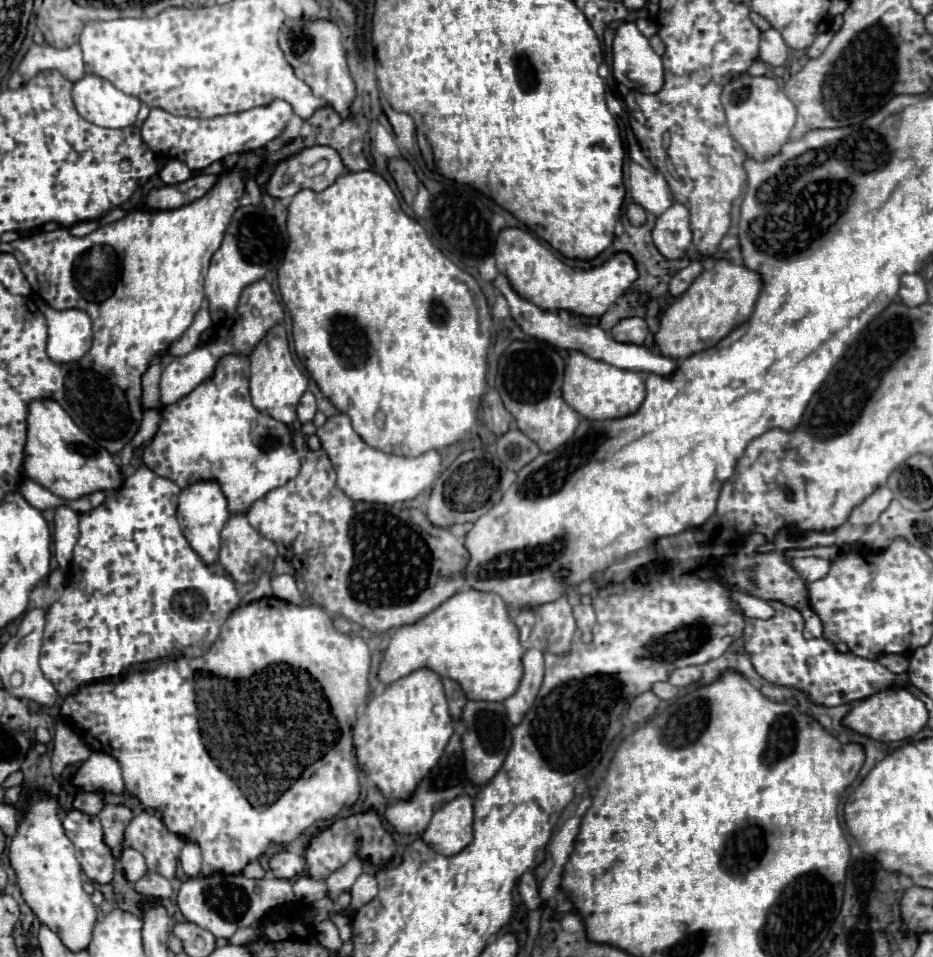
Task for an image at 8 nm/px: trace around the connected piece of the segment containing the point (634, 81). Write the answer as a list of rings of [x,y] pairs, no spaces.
[[[621,22],[613,38],[613,76],[617,82],[637,90],[641,94],[653,94],[663,88],[663,62],[661,56],[653,52],[649,40],[637,30],[635,22]]]

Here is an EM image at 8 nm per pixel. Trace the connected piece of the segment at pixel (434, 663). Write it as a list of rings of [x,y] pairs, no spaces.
[[[467,588],[417,620],[417,624],[401,626],[383,652],[377,678],[383,684],[391,684],[413,670],[429,668],[441,678],[459,682],[469,700],[503,702],[519,686],[523,654],[525,648],[519,642],[517,626],[509,620],[505,602],[493,592]]]

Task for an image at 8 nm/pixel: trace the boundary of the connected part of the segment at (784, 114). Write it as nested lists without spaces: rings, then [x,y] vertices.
[[[743,74],[739,76],[737,80],[729,82],[723,92],[721,92],[721,102],[723,102],[723,108],[725,108],[725,114],[727,114],[727,126],[729,126],[729,132],[731,136],[741,144],[741,148],[745,150],[745,154],[753,160],[769,160],[771,156],[777,156],[781,152],[781,146],[789,142],[789,132],[795,124],[795,118],[797,118],[797,108],[795,104],[785,96],[785,92],[781,90],[781,86],[769,78],[769,76],[749,76],[749,74]]]

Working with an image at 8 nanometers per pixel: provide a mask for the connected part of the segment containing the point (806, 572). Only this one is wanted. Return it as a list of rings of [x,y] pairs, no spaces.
[[[793,558],[793,560],[789,560],[789,564],[801,576],[805,576],[807,582],[821,580],[829,572],[829,568],[831,568],[831,562],[823,560],[823,558]]]

